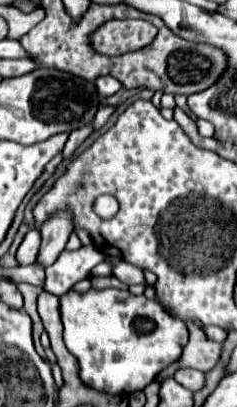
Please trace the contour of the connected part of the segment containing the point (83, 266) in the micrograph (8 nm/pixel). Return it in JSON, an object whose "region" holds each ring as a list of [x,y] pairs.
{"region":[[[93,244],[89,246],[81,246],[75,252],[63,250],[57,258],[57,262],[46,268],[46,279],[44,290],[51,294],[65,294],[67,290],[71,290],[73,284],[77,284],[83,278],[89,278],[93,266],[97,266],[99,262],[103,262],[105,256],[95,250]]]}

